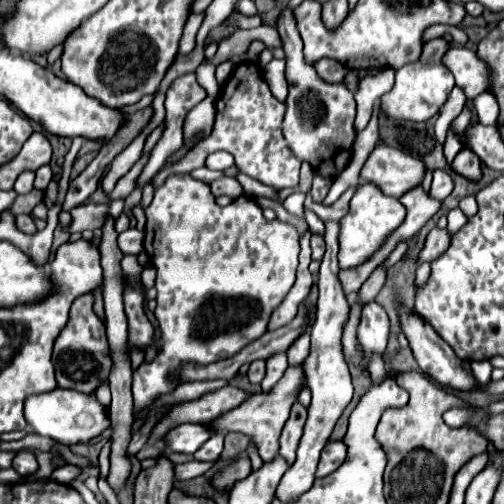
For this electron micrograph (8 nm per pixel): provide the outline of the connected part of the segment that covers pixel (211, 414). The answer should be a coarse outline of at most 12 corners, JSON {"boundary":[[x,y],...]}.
{"boundary":[[222,387],[170,409],[150,435],[150,445],[184,421],[208,423],[248,395]]}

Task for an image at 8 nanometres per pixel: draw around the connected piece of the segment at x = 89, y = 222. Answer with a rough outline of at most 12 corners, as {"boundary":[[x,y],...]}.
{"boundary":[[84,203],[70,211],[68,233],[100,229],[110,205]]}

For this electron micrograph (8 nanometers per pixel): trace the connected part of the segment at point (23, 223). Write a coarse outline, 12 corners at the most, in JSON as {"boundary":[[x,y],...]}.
{"boundary":[[28,215],[16,217],[16,229],[34,235],[36,225]]}

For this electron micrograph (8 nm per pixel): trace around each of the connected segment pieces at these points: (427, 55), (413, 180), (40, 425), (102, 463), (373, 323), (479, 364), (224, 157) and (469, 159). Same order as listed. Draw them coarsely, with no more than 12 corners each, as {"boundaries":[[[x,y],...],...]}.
{"boundaries":[[[450,41],[424,43],[380,99],[392,119],[428,121],[454,87]],[[378,145],[360,179],[400,197],[422,183],[426,167],[400,149]],[[54,389],[24,399],[34,433],[62,445],[110,427],[94,395]],[[109,440],[99,454],[99,477],[106,477],[110,468]],[[362,307],[358,341],[364,351],[384,353],[390,333],[386,311]],[[490,361],[472,363],[472,373],[482,385],[490,381]],[[226,151],[210,153],[206,167],[228,169],[234,159]],[[474,151],[456,155],[450,169],[474,183],[482,179]]]}

